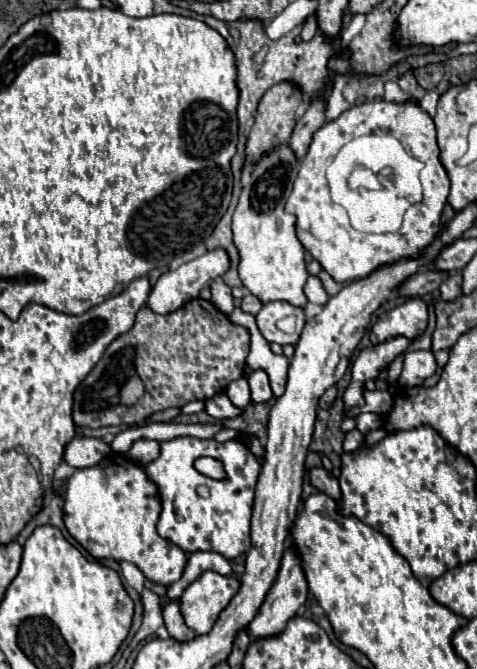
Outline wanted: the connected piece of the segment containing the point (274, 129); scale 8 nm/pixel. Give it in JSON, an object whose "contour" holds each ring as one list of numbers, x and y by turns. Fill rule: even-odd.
{"contour":[[282,81,274,87,270,87,264,93,264,97,260,99,260,105,258,105,256,123,254,123,254,127,250,129,250,135,248,135,246,157,250,161,258,161,266,151,272,151,274,147,278,147,278,145,282,145,290,139,292,129,296,125,296,109,302,101,304,101,304,97,302,97,300,87,296,87,294,83,288,83,288,81]]}

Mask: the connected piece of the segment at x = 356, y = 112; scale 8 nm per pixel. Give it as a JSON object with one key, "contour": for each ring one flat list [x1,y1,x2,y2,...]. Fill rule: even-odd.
{"contour":[[372,99,352,105,338,119,324,123,314,133,310,149,300,163,300,171,294,181,294,189,288,197,286,211,298,217,296,221,298,239,312,253,312,257,320,261,324,271,328,271,334,281,338,283,358,281,362,277,368,277,380,265,394,263,402,257,418,257,422,249,426,249,434,241,434,237,440,231,440,215,446,205,446,197,450,189,450,179,438,155,440,151,436,147,434,121,426,111,420,109,420,105,414,99,404,103],[366,135,394,135,398,141,402,141,410,157,416,157,426,165,420,171,424,199,420,201,418,211,406,211,400,231,394,233,362,233,354,229,352,223,348,221,346,211,342,211,336,203,332,203,330,189,326,187,324,171,330,165,330,159,336,159,336,153,346,143]]}

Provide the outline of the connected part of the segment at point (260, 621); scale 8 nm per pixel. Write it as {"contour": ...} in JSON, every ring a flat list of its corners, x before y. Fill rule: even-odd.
{"contour":[[286,549,284,557,282,557,282,563,280,563,280,571,276,575,276,581,274,585,270,587,270,591,266,593,266,599,264,603,260,605,256,617,248,623,248,633,250,637,256,637,256,639,266,639,266,637,276,637,284,631,288,619,292,619,296,615,296,611,306,603,306,597,308,597,308,585,306,585,306,577,302,573,302,567,300,567,300,559,298,559,298,553,294,549]]}

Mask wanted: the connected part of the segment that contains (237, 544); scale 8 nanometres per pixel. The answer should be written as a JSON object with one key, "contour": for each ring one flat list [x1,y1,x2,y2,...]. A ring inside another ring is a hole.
{"contour":[[178,437,162,443,160,457,144,469,156,485,160,483,162,491,162,513,158,521,160,537,172,541,186,553,216,551,226,559,236,559,250,549,250,513,260,465,248,447,238,441,218,443,214,439,200,441,194,437],[202,455,224,455,228,479,214,481,194,471,194,459],[198,485,206,485,210,489,208,499,202,499,196,493]]}

